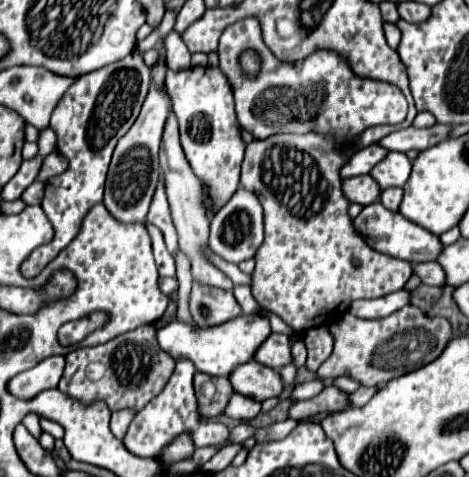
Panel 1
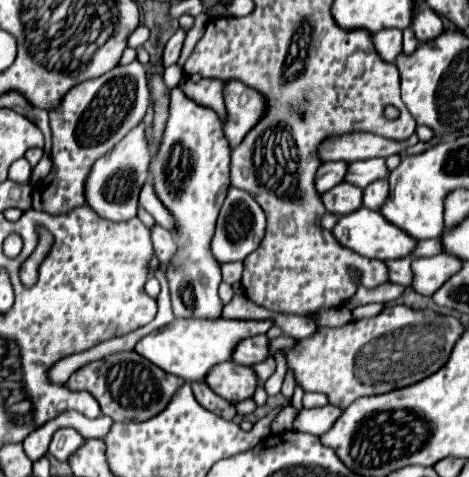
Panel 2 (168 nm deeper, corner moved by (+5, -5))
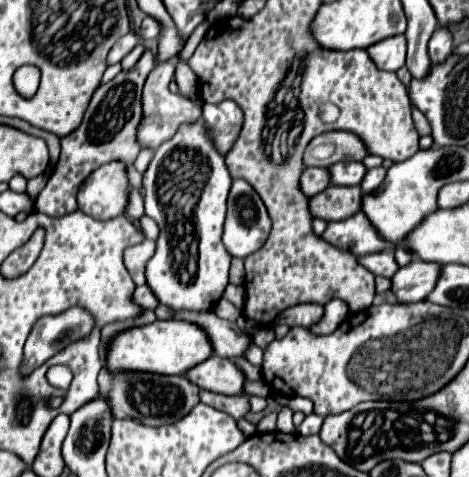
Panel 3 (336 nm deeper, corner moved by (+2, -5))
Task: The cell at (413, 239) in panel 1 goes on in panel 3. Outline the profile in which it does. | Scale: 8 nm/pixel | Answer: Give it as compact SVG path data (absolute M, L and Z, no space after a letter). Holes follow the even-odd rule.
M356 212L356 216L350 216L348 220L328 222L322 238L340 250L352 252L354 256L394 248L394 244L384 242L378 232L372 230L372 224L368 218L364 218L364 212Z

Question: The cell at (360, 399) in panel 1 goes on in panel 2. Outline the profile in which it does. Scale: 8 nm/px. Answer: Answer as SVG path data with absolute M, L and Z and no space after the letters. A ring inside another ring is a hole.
M327 404L321 408L303 408L293 424L293 430L321 436L335 424L335 420L337 420L337 416L341 416L341 412L343 410L333 404Z

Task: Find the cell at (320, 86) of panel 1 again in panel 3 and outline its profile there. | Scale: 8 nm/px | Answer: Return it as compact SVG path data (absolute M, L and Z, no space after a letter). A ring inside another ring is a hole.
M224 100L220 104L204 104L202 118L204 118L204 130L212 140L214 148L220 154L226 154L242 128L240 108L236 108L232 100Z

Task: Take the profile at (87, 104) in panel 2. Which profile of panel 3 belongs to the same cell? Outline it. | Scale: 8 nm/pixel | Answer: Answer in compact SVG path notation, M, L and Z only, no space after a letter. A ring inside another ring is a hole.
M146 50L132 70L120 72L114 80L110 80L108 84L102 84L94 92L82 124L72 134L62 138L60 160L50 176L46 188L40 192L40 196L36 200L38 212L48 214L48 216L66 216L66 214L78 210L78 206L76 206L78 188L96 168L100 168L112 160L120 160L124 164L134 164L134 160L140 152L140 146L136 140L136 128L142 118L142 98L140 96L142 96L142 86L152 68L154 68L154 54L150 50Z

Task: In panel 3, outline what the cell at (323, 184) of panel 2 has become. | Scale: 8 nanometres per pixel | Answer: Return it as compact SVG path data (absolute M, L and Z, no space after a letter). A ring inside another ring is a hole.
M304 168L300 176L300 190L312 198L330 186L330 174L326 168Z

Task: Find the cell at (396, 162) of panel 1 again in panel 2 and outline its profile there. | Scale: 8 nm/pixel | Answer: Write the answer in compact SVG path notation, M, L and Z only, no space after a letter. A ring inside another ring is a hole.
M383 158L361 160L361 162L355 162L355 164L349 164L349 172L347 172L345 180L359 186L359 188L367 188L367 184L371 184L373 180L389 178L389 172L391 170L387 168Z

